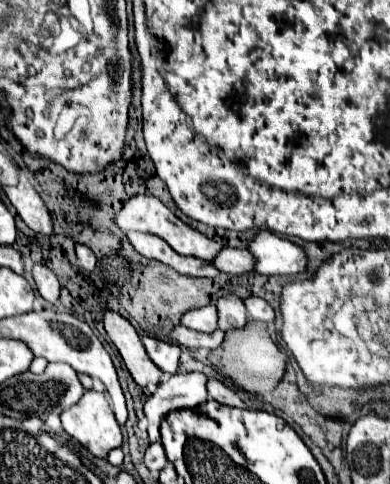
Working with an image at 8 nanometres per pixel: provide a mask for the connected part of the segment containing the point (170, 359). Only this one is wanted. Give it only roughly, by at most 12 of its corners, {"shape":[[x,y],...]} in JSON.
{"shape":[[141,337],[149,359],[167,375],[177,373],[181,349]]}

